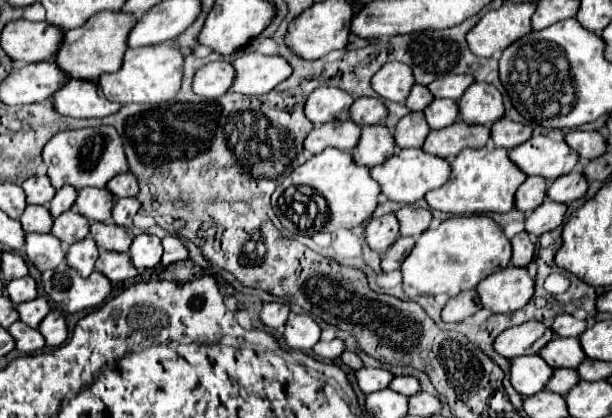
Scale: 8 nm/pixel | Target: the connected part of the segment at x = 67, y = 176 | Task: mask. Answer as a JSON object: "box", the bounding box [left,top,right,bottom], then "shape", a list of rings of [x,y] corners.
{"box":[42,126,128,190],"shape":[[[94,126],[58,132],[46,142],[42,158],[54,188],[62,188],[64,184],[70,184],[78,190],[82,186],[104,188],[110,178],[128,172],[128,158],[124,154],[122,136],[118,134],[118,130],[114,130],[114,126]]]}

